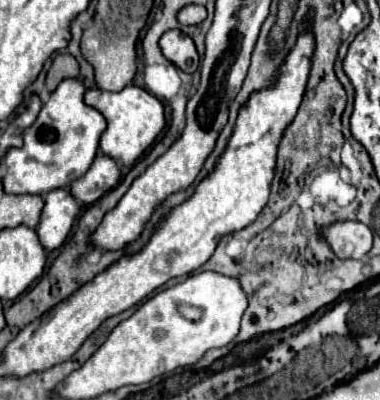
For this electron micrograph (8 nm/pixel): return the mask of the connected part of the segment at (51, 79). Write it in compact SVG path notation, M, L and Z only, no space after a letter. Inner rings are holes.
M58 55L52 61L52 67L50 67L48 75L46 75L46 89L54 91L60 81L74 79L74 77L78 77L78 73L80 73L78 61L72 55Z

